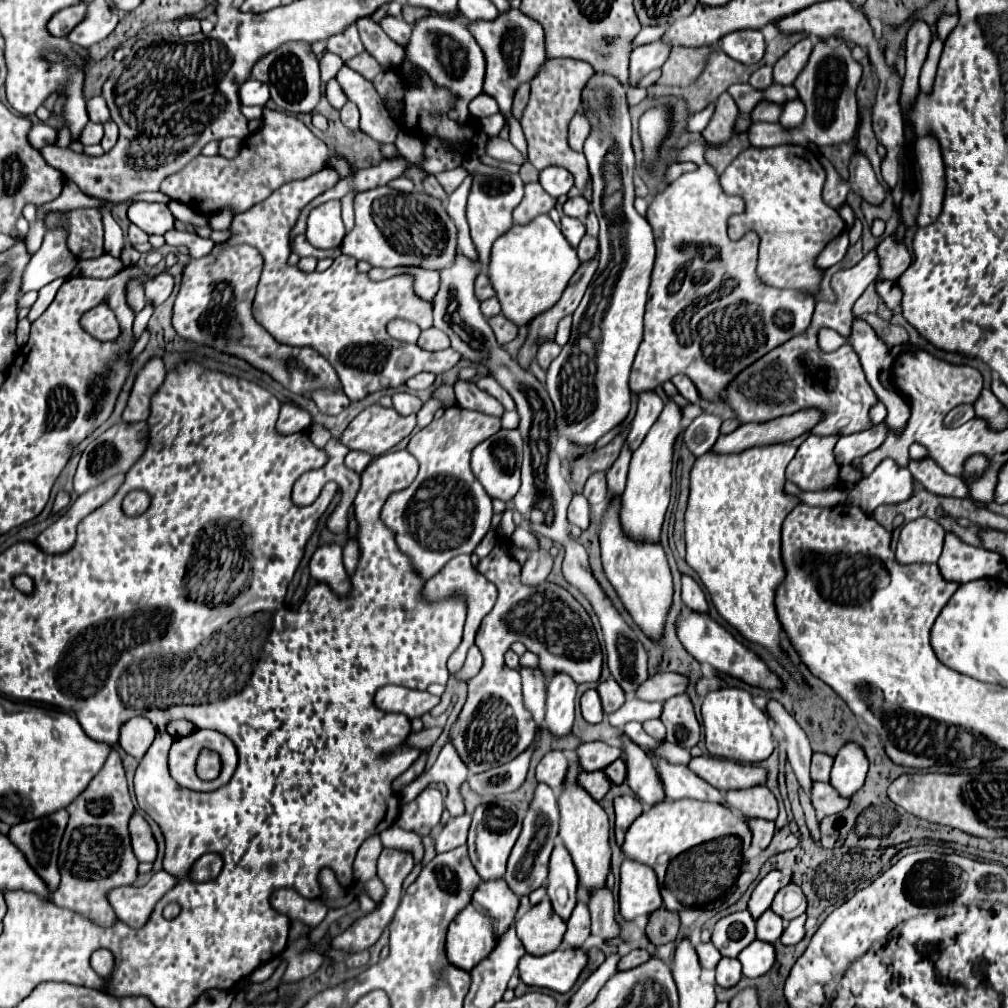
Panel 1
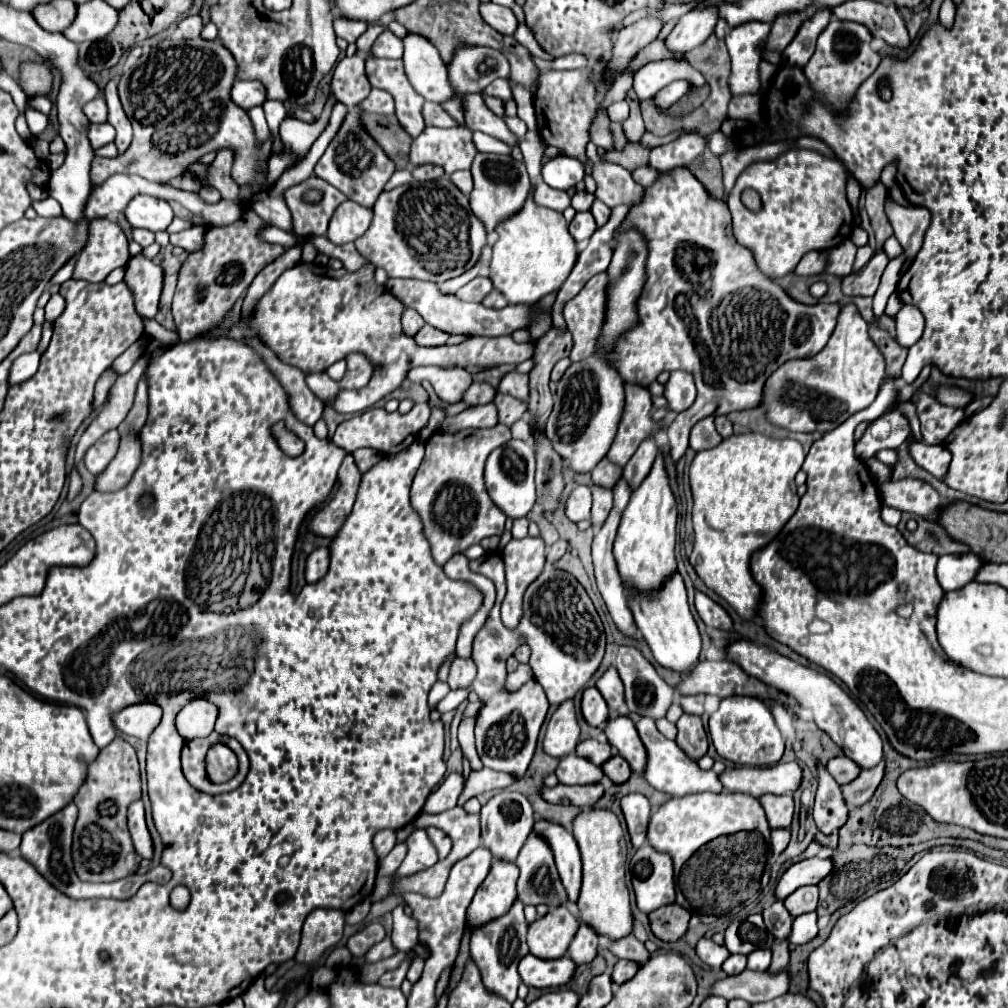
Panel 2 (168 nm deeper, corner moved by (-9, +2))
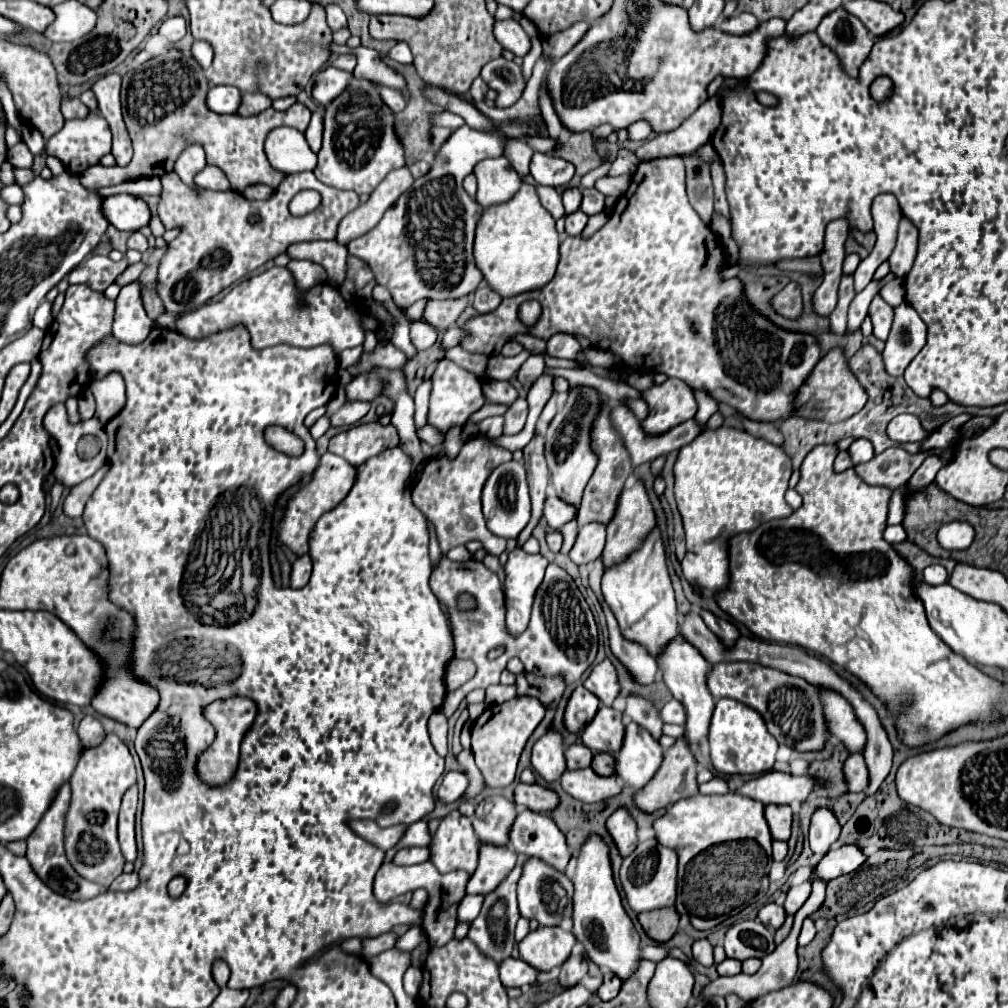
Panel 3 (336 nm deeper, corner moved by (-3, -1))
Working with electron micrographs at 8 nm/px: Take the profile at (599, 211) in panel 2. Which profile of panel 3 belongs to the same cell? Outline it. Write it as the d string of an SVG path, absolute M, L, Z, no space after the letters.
M584 188L580 210L586 212L588 216L602 212L604 210L604 194L600 194L596 188Z

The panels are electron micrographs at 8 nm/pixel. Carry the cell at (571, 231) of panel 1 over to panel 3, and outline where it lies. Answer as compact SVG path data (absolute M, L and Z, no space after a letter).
M576 210L574 214L568 214L566 216L566 234L570 234L570 236L582 234L586 222L588 222L588 216L582 210Z

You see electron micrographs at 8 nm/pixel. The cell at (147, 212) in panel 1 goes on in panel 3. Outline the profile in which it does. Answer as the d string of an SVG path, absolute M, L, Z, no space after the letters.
M114 194L102 200L104 218L118 230L140 230L150 222L150 210L146 202L132 194Z

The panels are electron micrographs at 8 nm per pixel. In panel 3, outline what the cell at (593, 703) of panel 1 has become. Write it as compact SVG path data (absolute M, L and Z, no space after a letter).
M578 686L566 704L564 712L566 730L572 734L580 732L582 724L594 718L594 712L598 712L598 698L592 692L588 692L584 686Z

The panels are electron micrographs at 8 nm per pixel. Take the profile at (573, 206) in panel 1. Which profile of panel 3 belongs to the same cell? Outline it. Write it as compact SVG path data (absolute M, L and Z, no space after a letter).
M566 188L562 192L562 202L564 202L564 208L566 208L566 214L572 214L580 208L580 200L582 200L582 194L580 194L580 188Z

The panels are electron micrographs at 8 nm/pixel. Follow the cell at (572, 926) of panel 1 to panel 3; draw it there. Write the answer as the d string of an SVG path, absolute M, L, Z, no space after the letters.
M570 954L570 960L566 960L566 964L562 964L562 970L560 970L560 976L558 976L558 982L560 986L564 988L570 988L570 986L576 986L588 972L588 962L582 954Z

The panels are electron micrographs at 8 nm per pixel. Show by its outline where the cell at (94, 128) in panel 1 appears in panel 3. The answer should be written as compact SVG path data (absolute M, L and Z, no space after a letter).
M90 112L86 118L66 120L64 128L46 140L46 154L58 158L72 176L82 176L82 172L88 170L90 166L100 164L100 158L104 154L110 154L110 146L112 136L106 120L98 112Z

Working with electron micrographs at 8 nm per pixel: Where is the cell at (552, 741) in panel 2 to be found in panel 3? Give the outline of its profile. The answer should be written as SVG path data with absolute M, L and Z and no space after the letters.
M548 730L532 748L532 768L536 776L540 776L548 784L558 780L566 770L566 760L562 752L562 736L556 730Z

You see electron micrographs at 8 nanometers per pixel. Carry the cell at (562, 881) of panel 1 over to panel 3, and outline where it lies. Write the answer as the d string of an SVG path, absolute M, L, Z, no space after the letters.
M520 810L510 828L510 846L524 856L536 856L558 870L570 860L566 838L548 814Z

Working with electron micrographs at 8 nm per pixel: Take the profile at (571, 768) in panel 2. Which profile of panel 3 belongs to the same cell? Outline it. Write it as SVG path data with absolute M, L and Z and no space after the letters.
M592 768L566 770L562 774L560 784L570 796L574 796L576 800L582 800L586 804L594 804L594 802L612 798L612 796L620 794L624 788L622 780L616 774L598 776Z

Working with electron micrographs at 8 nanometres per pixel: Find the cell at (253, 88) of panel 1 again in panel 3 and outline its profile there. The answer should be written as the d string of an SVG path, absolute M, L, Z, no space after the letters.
M214 86L206 96L206 106L216 114L234 114L238 110L240 90L234 86Z

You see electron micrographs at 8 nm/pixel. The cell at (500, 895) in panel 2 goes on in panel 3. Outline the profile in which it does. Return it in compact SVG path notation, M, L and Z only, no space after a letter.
M480 844L478 848L478 868L468 880L468 894L486 894L492 892L504 878L510 868L514 868L518 856L508 846Z

